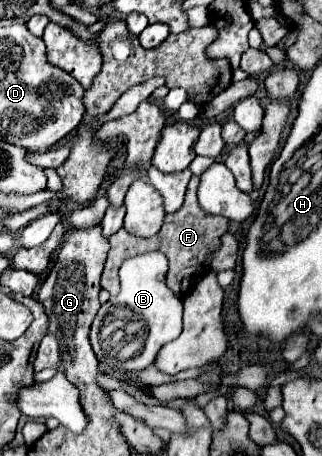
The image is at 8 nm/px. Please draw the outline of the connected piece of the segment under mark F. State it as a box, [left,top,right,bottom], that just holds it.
[101,177,229,297]

